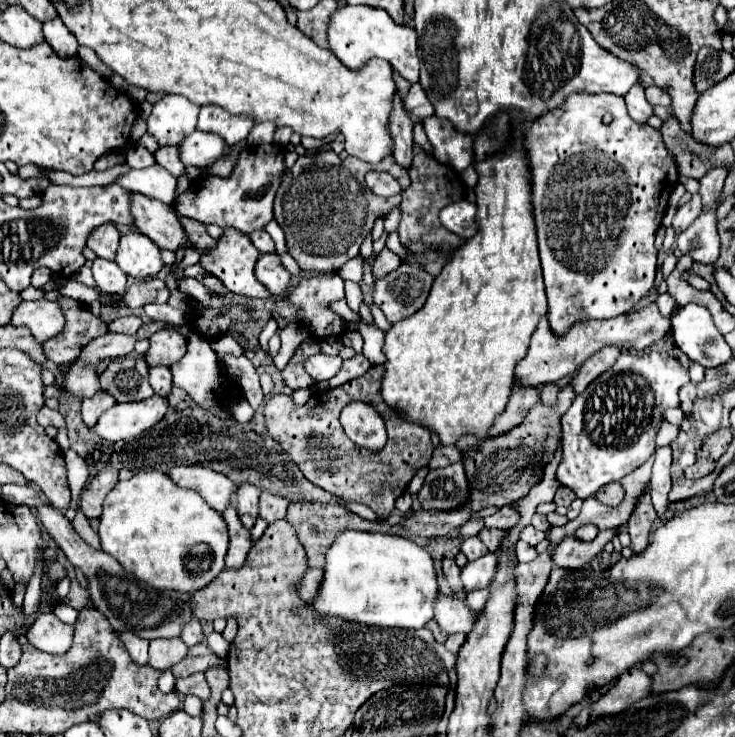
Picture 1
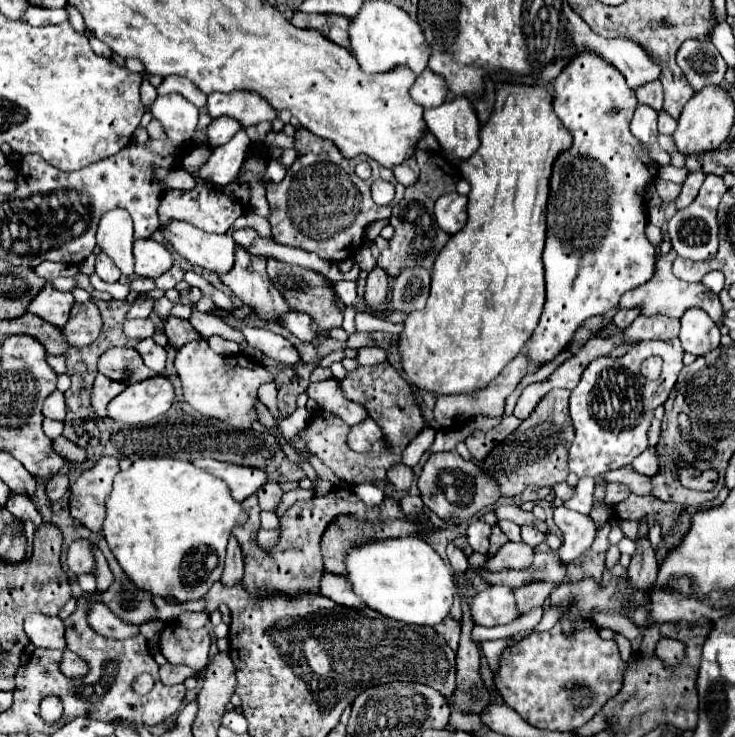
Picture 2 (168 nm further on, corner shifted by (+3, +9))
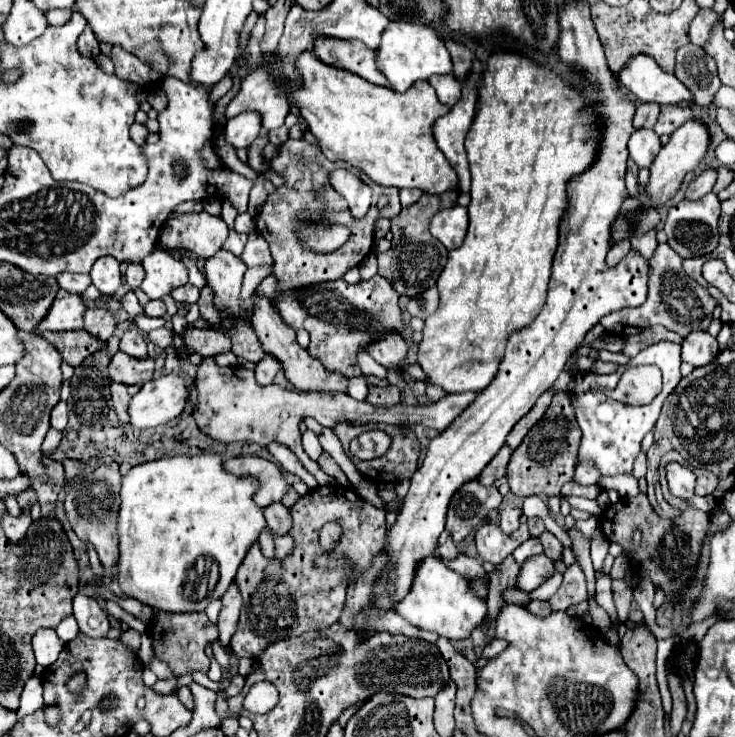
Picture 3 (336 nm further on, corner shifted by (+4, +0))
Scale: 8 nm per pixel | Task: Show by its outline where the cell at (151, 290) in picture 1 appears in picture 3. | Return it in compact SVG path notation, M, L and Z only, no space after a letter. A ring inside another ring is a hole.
M183 285L183 287L177 287L171 291L171 297L181 303L181 305L191 305L199 299L199 289L193 287L193 285Z

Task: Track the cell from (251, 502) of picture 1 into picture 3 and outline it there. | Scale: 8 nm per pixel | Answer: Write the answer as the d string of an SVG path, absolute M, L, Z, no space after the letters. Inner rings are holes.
M331 483L311 489L291 507L291 517L293 527L289 535L295 547L287 559L269 561L261 553L259 541L255 541L239 567L235 581L243 589L243 607L237 631L229 643L235 657L255 659L273 641L297 637L305 631L323 631L335 623L343 611L347 587L343 557L353 561L355 569L361 571L371 565L373 555L385 545L385 511L363 501L351 487ZM329 521L335 521L343 531L339 543L333 547L335 555L329 555L319 543L319 531Z

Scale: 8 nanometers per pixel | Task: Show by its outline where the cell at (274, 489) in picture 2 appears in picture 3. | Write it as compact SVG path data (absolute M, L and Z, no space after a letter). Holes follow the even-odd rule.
M275 501L275 505L267 505L263 509L263 513L265 513L267 525L269 525L269 529L273 533L277 533L277 535L287 535L289 533L289 529L291 529L291 513L283 503Z

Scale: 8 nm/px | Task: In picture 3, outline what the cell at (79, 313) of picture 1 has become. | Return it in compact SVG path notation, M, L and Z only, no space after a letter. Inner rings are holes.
M93 307L87 309L83 315L83 329L87 333L91 333L93 337L97 337L99 341L107 341L115 329L115 319L111 317L111 313L105 307Z

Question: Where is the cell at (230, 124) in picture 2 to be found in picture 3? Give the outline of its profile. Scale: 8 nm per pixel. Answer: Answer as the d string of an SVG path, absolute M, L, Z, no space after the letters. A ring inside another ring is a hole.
M249 111L249 113L241 113L233 119L229 119L225 123L223 135L225 135L225 141L233 149L243 149L243 147L249 147L253 143L253 139L259 135L259 129L261 129L259 115Z

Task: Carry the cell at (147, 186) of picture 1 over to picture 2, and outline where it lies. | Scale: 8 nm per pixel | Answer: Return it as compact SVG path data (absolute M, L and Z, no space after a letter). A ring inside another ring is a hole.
M246 132L236 134L228 144L214 148L208 162L204 164L204 168L200 170L200 176L216 186L226 186L238 180L240 168L246 160L248 154L248 146L250 146L250 138L246 136Z

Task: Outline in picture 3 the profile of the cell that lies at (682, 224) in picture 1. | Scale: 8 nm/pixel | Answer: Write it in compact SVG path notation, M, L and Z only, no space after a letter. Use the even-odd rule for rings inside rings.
M707 169L703 171L685 191L685 199L691 199L691 201L697 201L701 199L703 195L707 195L711 189L713 189L713 183L715 183L717 175L715 175L715 169Z

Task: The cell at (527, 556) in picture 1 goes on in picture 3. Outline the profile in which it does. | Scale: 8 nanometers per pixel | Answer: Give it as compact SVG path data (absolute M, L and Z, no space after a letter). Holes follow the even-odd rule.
M505 507L499 511L499 527L503 529L505 535L513 535L513 531L519 529L519 517L521 509L519 507Z

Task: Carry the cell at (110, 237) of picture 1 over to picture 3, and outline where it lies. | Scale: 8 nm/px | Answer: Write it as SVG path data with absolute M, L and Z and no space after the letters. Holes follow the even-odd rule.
M129 265L129 267L127 267L125 281L127 281L127 285L129 285L131 289L137 289L137 287L141 285L143 277L145 277L145 271L143 271L141 265Z

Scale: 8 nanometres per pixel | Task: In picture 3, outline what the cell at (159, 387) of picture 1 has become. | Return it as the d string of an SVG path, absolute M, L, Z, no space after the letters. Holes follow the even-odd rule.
M133 329L133 331L127 331L121 339L121 351L131 355L131 357L137 357L137 359L145 359L147 357L147 343L145 343L145 337Z

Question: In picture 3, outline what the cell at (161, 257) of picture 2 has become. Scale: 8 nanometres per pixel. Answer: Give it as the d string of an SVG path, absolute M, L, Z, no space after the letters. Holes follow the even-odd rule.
M155 249L153 253L149 253L149 257L141 261L141 265L145 269L141 291L145 291L151 299L169 295L171 289L187 283L185 265L163 249Z

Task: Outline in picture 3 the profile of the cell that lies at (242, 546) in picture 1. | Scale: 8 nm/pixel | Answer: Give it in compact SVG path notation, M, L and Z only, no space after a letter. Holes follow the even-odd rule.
M233 581L233 585L229 585L229 589L225 591L225 595L221 597L221 613L219 613L219 641L223 645L229 645L231 635L235 633L235 625L239 619L239 609L241 609L241 591L237 589L237 583Z

